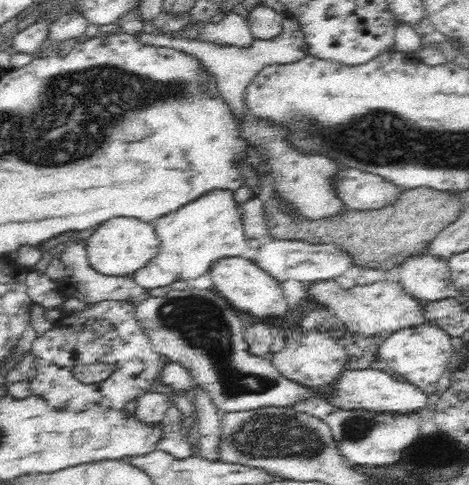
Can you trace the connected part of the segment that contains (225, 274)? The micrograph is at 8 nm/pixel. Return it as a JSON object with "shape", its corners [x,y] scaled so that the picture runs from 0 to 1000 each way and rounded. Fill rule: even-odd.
{"shape":[[[478,526],[454,536],[443,553],[452,567],[456,594],[493,623],[499,635],[529,639],[550,656],[601,660],[612,647],[610,614],[597,594],[599,581],[550,542],[544,534],[520,534],[516,528]]]}

